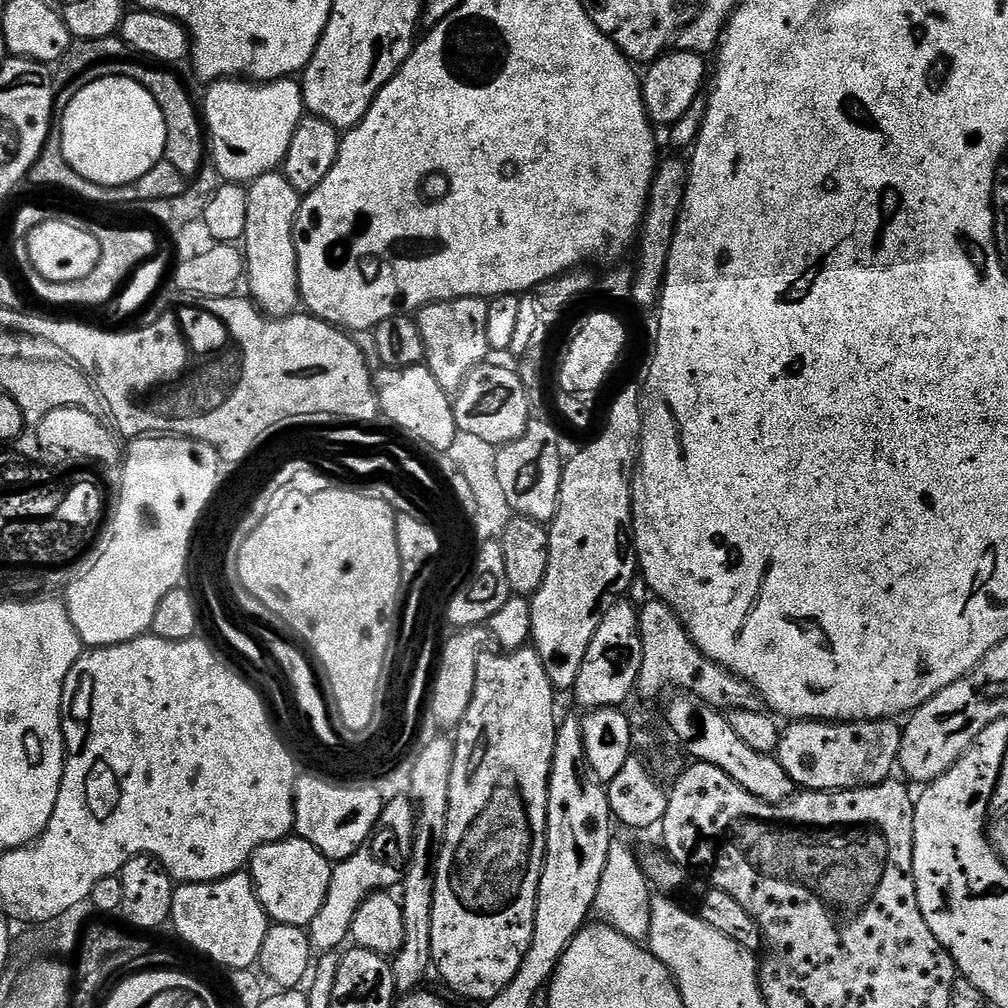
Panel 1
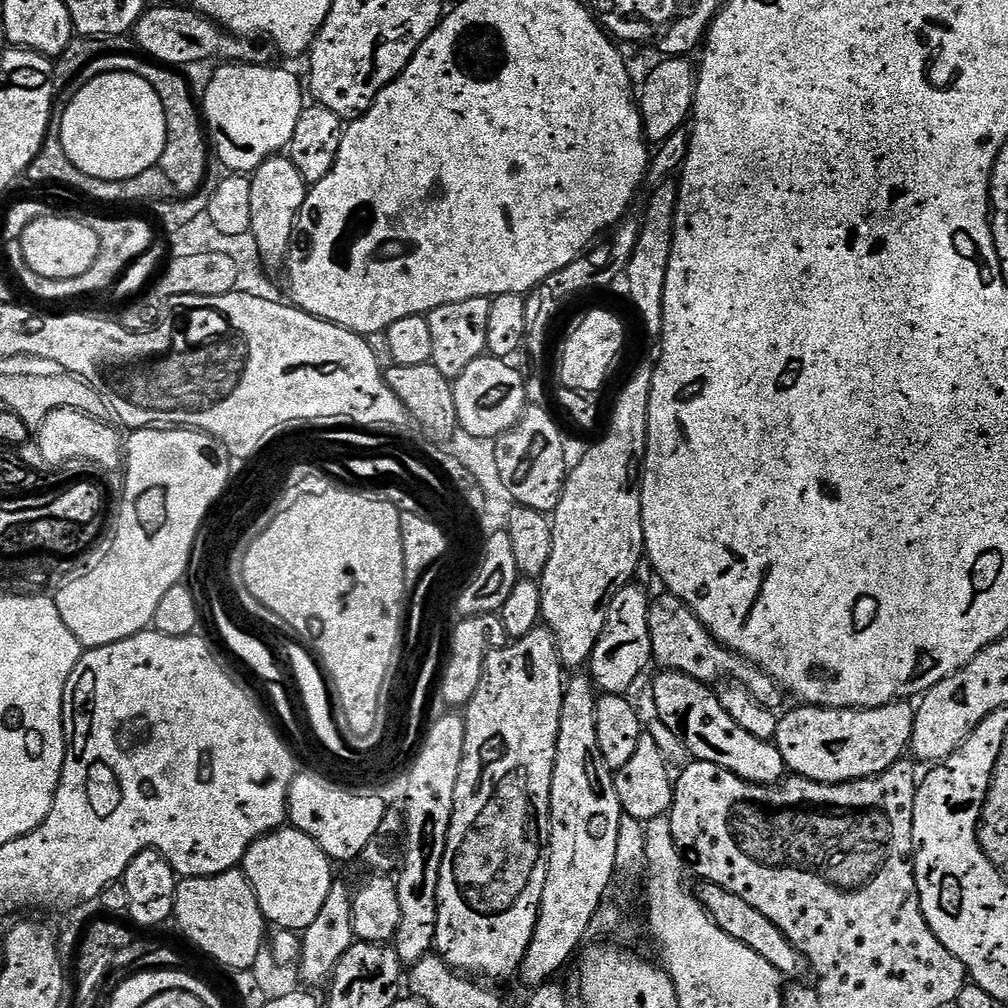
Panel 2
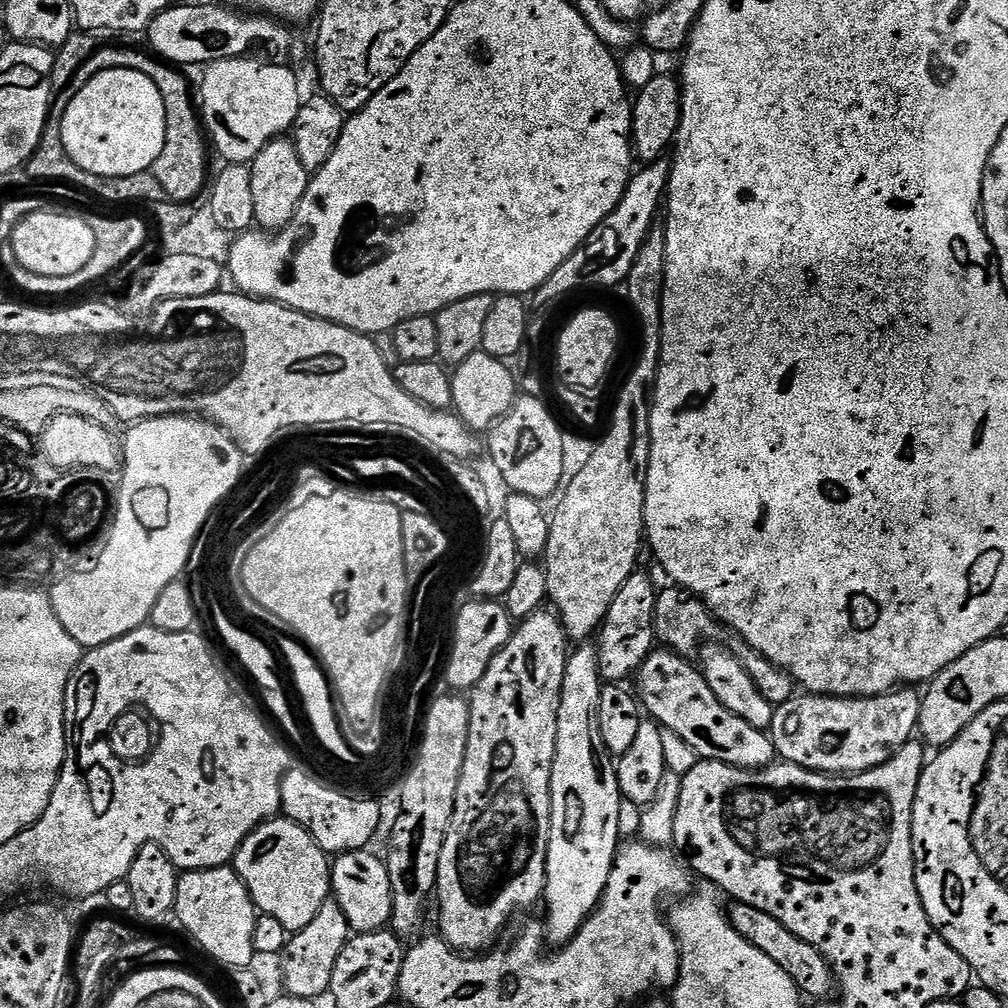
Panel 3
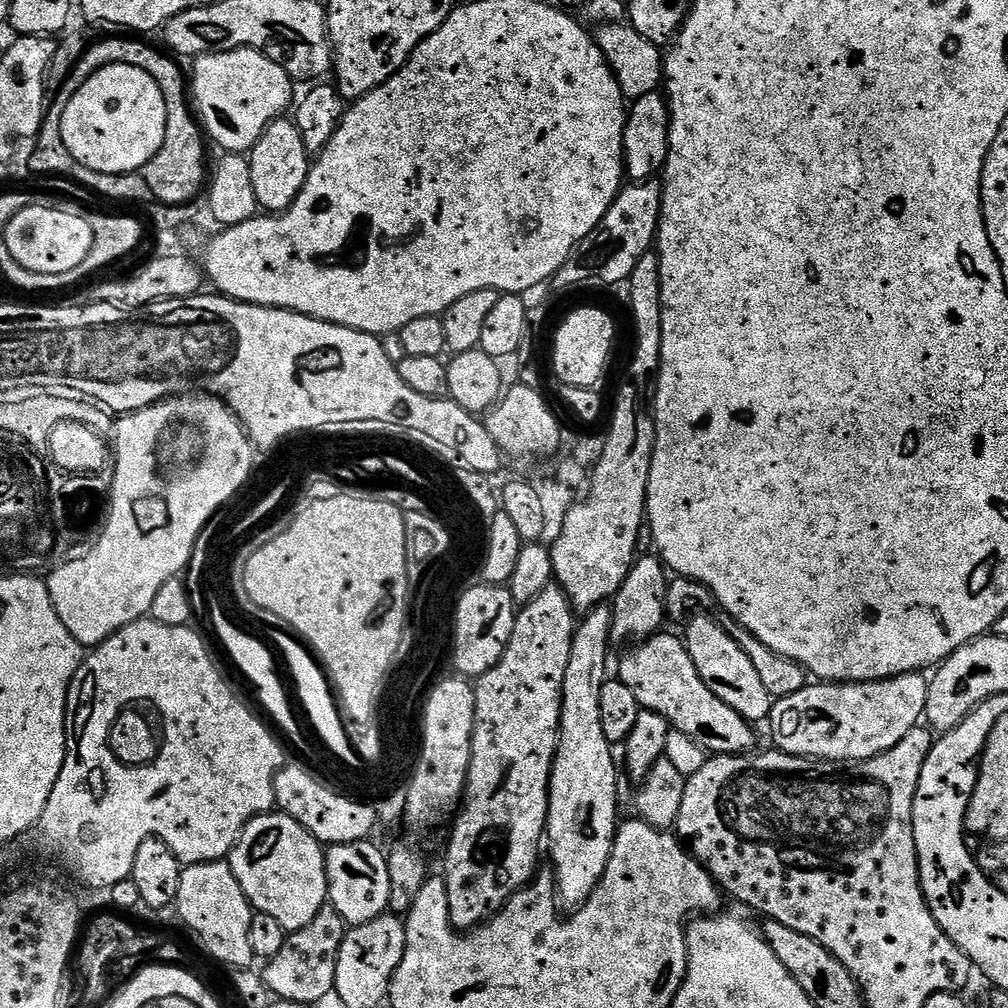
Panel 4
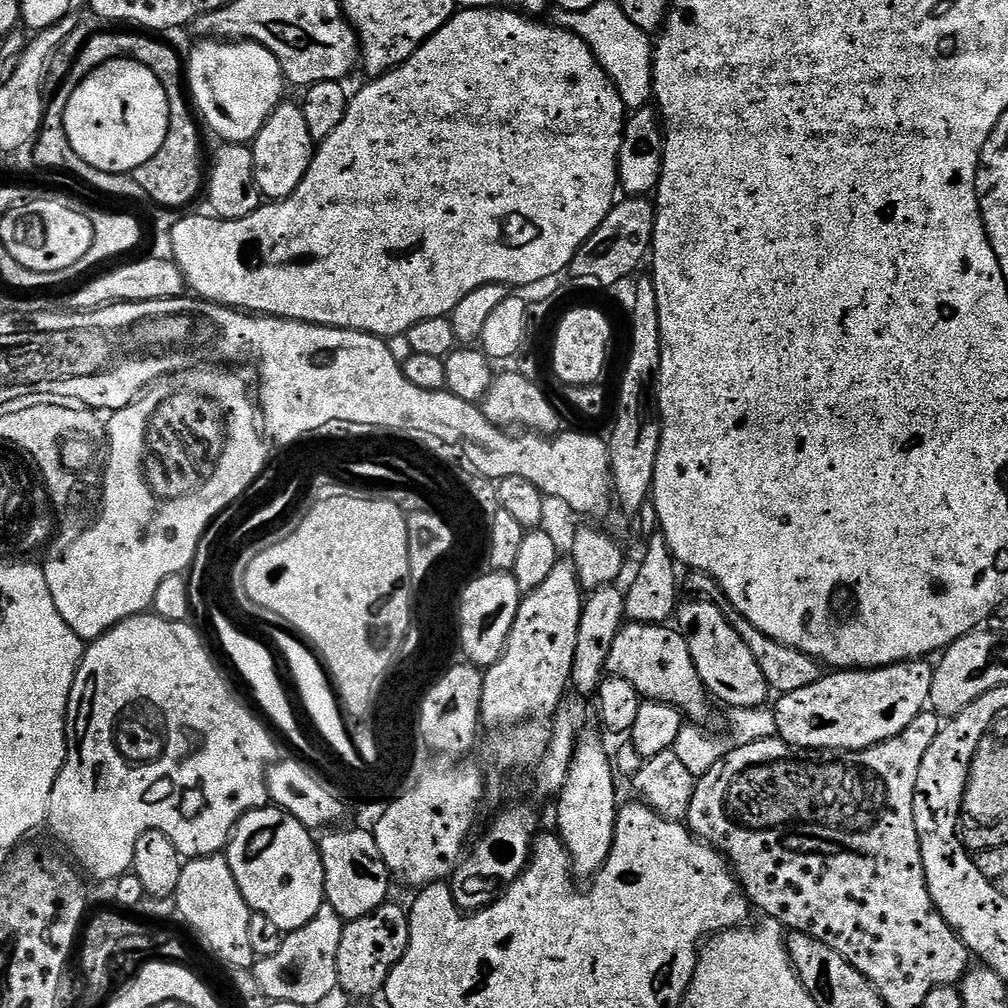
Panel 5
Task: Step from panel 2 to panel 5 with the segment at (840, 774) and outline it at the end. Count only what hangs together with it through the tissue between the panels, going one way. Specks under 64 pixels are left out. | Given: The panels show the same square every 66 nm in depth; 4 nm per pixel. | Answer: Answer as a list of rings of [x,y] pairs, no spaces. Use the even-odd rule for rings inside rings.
[[[927,659],[903,660],[885,668],[858,668],[855,670],[832,670],[821,675],[814,686],[803,690],[785,692],[774,704],[776,714],[776,736],[784,740],[791,748],[811,748],[821,752],[861,752],[875,744],[886,742],[930,704],[930,686],[932,685],[933,665]]]

